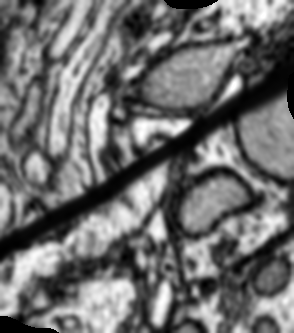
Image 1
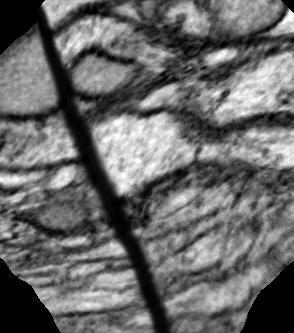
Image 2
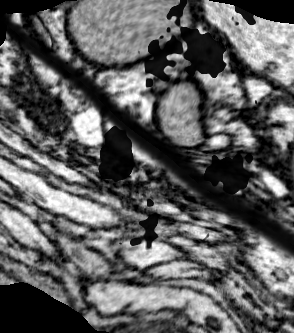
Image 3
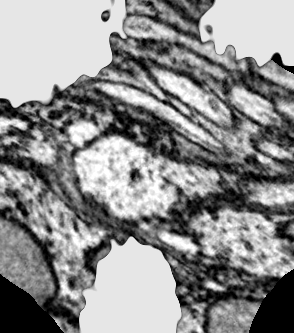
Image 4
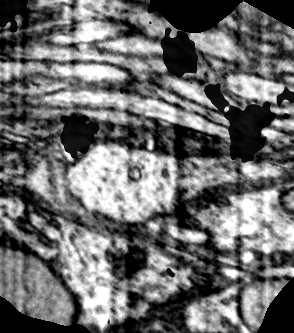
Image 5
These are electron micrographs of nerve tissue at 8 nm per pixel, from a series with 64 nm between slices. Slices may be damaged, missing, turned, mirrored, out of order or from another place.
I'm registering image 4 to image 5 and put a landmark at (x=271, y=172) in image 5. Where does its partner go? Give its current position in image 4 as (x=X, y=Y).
(x=268, y=198)

